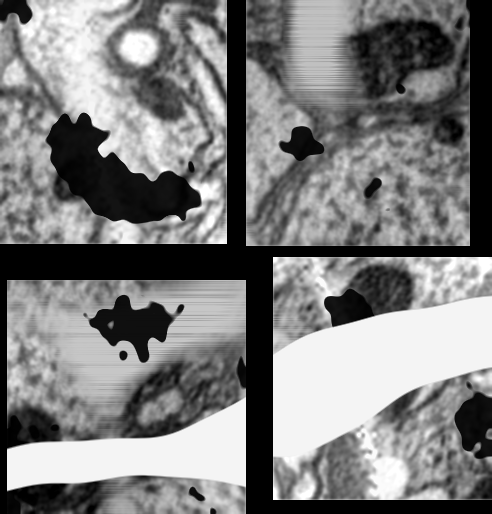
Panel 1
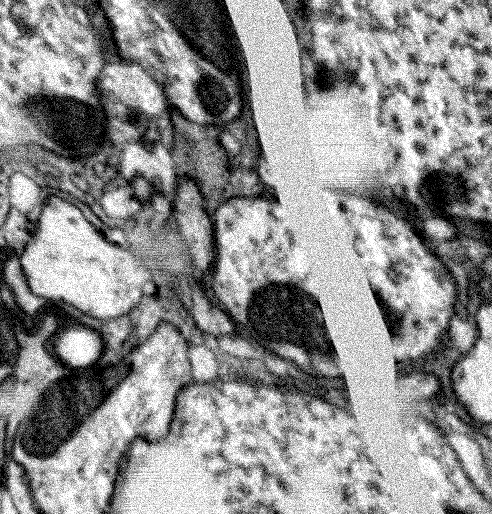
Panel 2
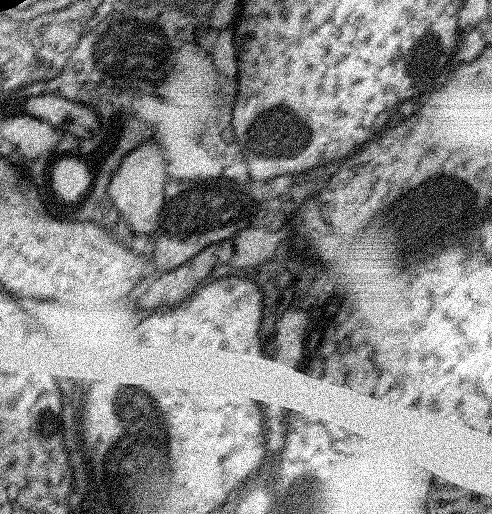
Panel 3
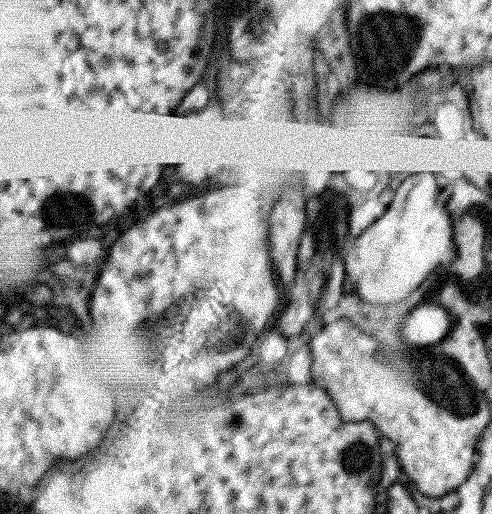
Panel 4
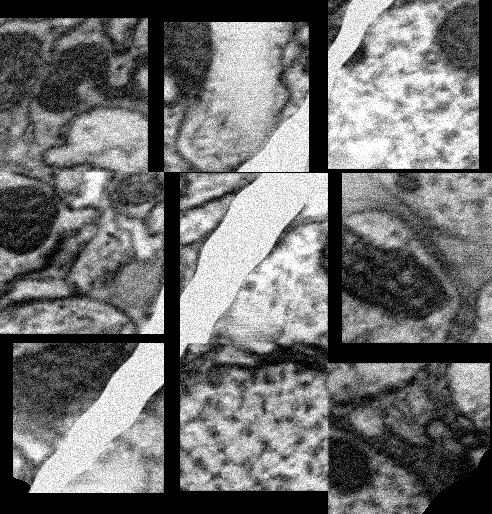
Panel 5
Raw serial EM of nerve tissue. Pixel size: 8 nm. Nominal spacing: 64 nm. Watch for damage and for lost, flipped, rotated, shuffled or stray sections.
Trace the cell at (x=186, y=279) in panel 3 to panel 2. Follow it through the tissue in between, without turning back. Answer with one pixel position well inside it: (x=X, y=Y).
(x=195, y=226)

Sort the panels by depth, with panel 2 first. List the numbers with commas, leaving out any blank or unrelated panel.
2, 4, 5, 1, 3

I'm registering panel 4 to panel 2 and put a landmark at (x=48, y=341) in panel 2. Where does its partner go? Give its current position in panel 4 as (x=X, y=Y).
(x=455, y=313)

